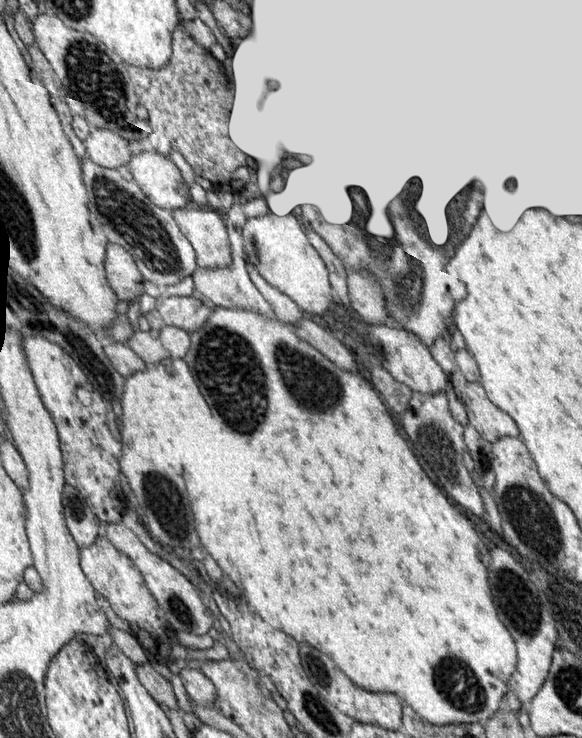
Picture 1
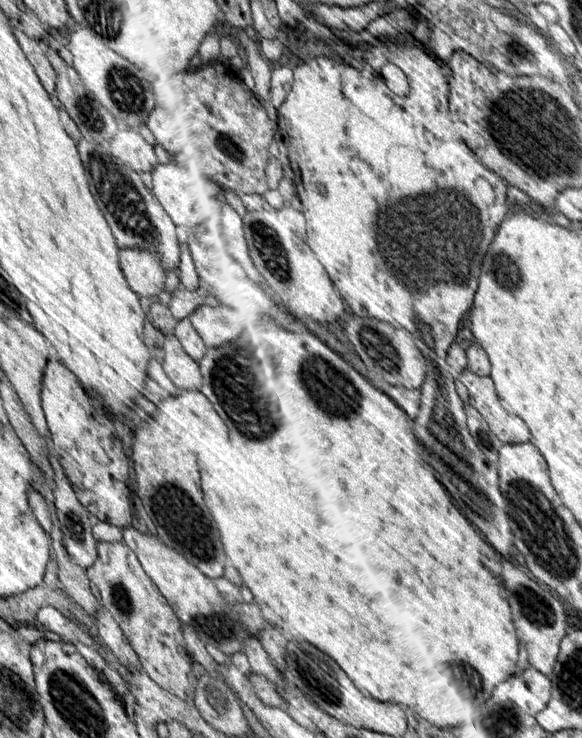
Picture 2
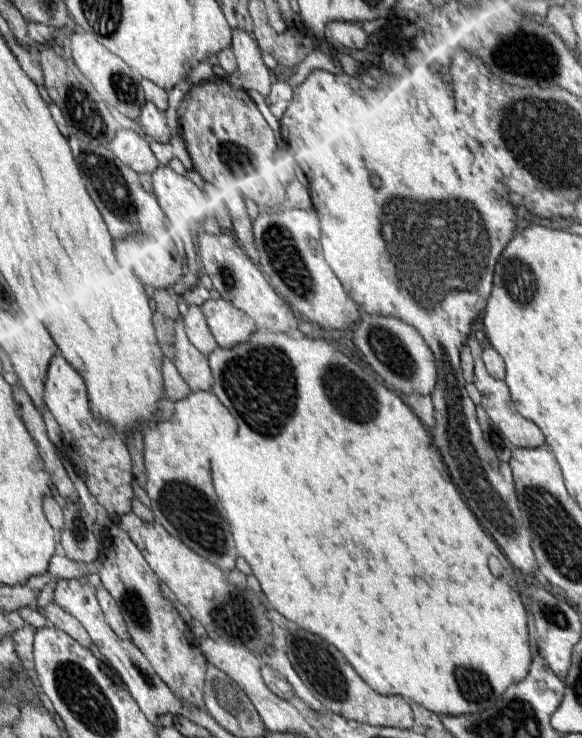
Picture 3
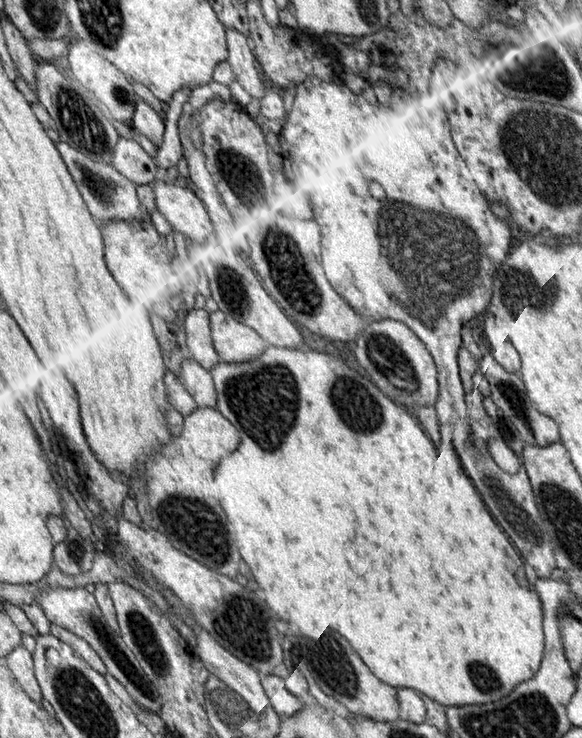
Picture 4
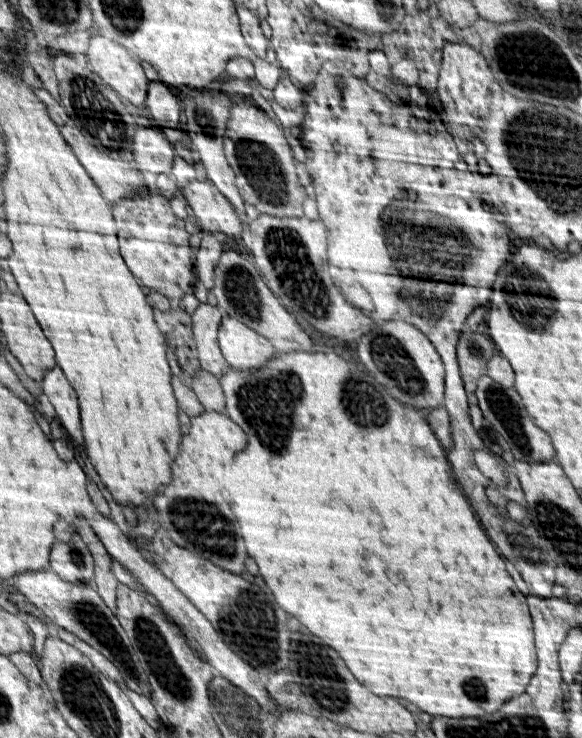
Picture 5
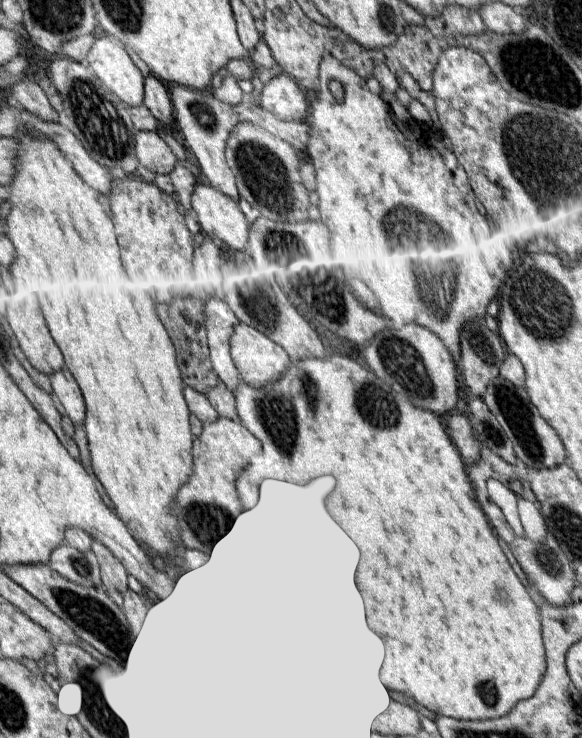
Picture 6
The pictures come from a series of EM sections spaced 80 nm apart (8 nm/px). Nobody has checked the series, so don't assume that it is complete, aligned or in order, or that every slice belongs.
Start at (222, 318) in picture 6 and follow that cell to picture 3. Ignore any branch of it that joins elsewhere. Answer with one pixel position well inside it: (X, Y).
(198, 332)

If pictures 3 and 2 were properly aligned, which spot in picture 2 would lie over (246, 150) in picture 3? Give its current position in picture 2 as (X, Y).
(248, 141)

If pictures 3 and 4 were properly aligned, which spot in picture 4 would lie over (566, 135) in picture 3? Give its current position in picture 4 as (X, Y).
(561, 142)

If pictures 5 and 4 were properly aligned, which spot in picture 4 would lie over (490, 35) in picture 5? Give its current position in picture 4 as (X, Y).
(478, 48)

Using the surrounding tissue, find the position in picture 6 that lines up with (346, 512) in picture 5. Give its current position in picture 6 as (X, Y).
(351, 511)

